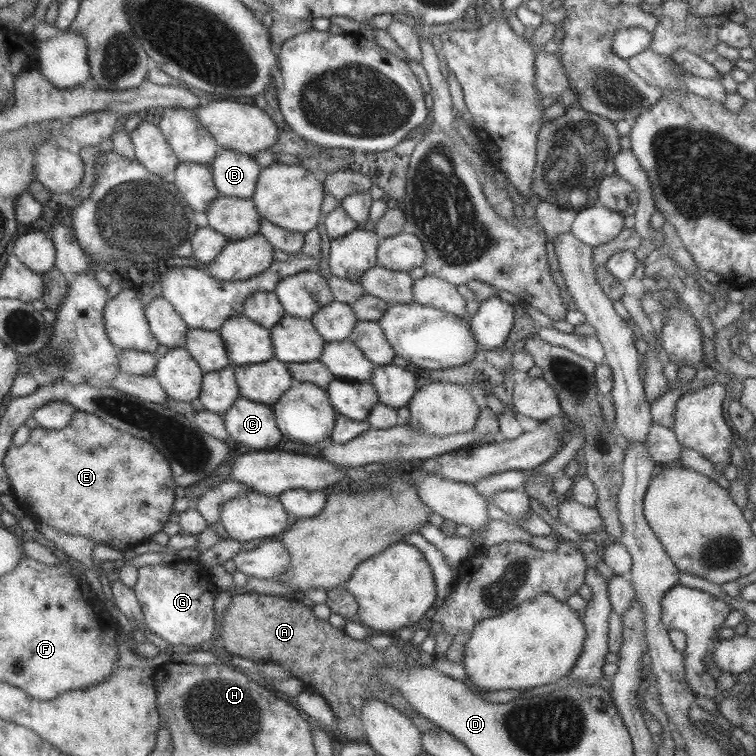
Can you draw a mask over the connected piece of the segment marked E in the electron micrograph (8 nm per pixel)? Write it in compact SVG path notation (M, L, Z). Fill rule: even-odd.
M78 409L73 413L67 426L61 430L51 431L40 428L39 426L30 430L29 439L27 439L27 442L25 442L23 446L10 446L6 450L2 465L10 484L11 495L15 498L18 506L26 516L37 518L39 521L45 521L49 526L60 530L62 533L86 536L95 539L97 544L103 544L109 548L122 552L133 549L142 542L149 541L151 535L155 534L155 532L159 532L164 522L168 520L169 515L173 513L171 504L175 502L173 489L176 484L173 480L171 467L161 452L159 452L150 442L116 430L98 416Z

